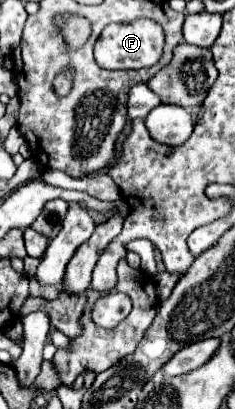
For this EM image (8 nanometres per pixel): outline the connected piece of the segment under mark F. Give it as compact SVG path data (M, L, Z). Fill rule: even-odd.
M136 19L134 23L112 23L96 41L94 57L104 69L144 69L158 63L164 47L164 33L152 19Z

